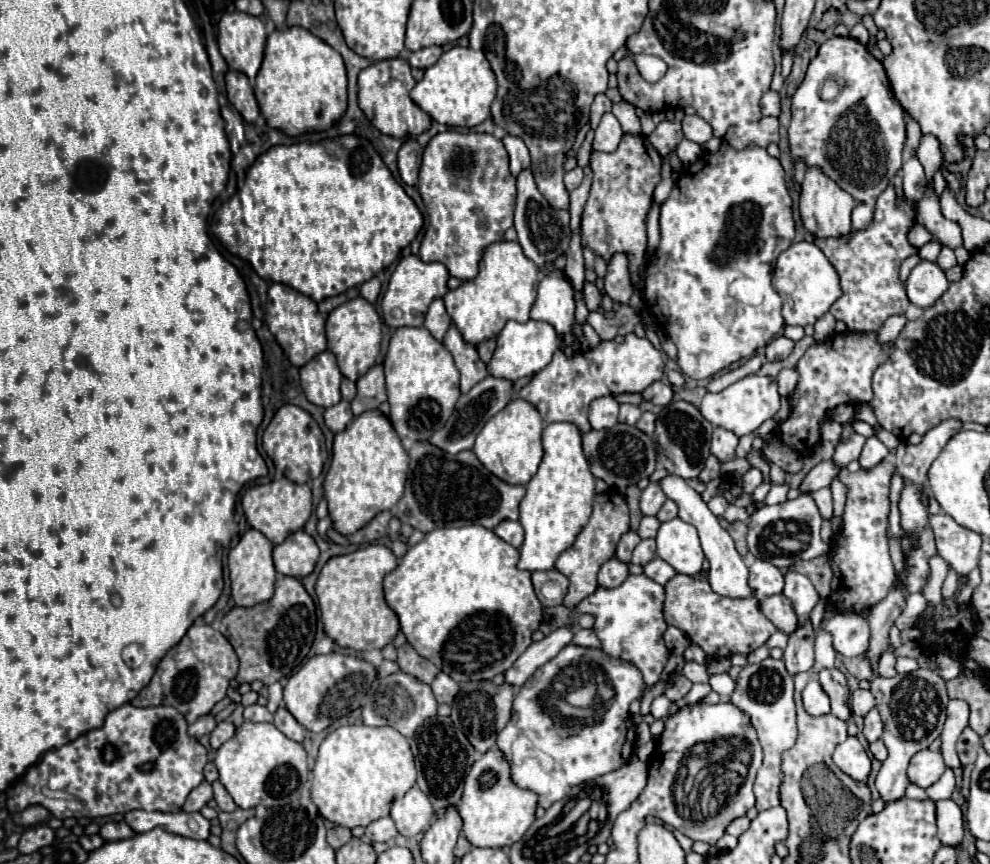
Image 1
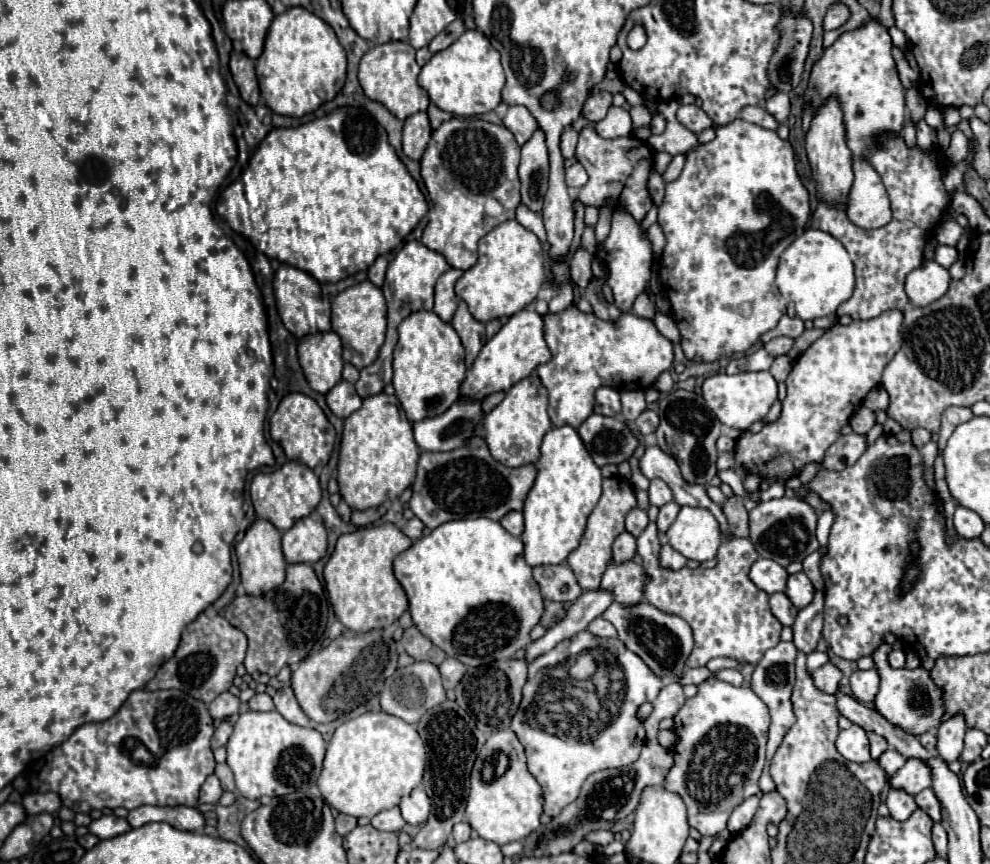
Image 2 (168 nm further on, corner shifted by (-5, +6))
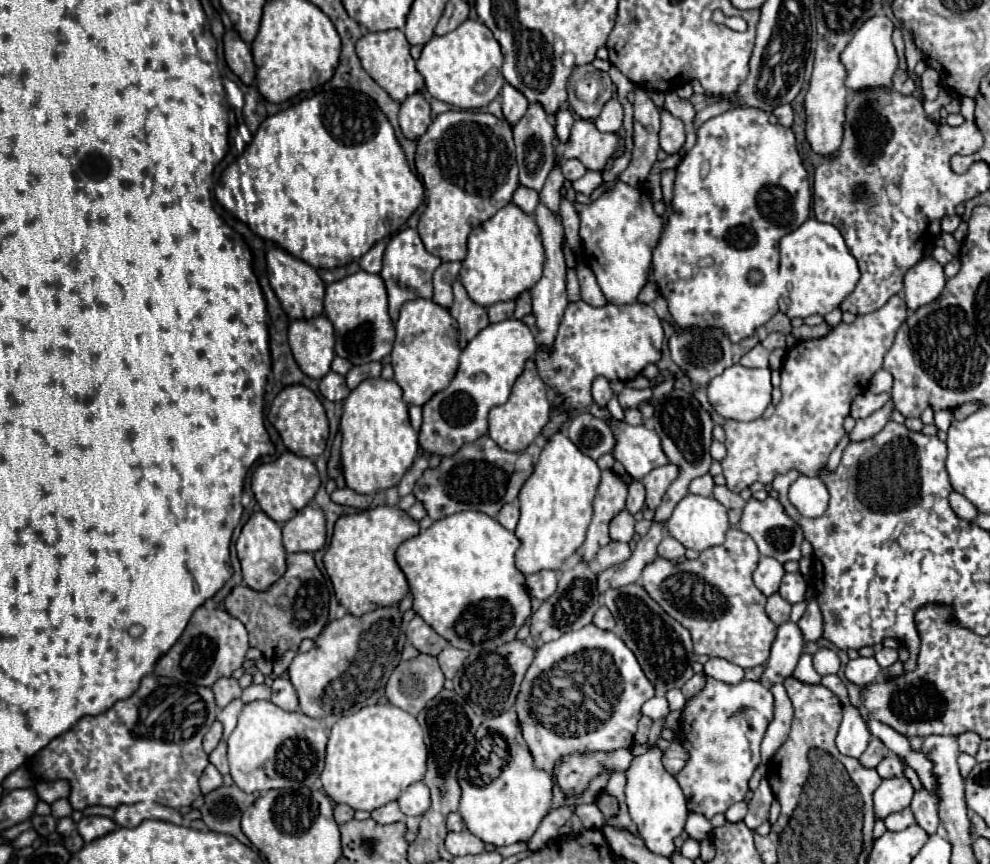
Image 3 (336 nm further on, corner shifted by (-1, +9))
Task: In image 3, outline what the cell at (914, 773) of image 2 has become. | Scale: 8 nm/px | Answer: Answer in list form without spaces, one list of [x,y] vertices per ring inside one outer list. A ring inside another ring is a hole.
[[[905,777],[885,779],[873,793],[875,817],[885,819],[891,813],[903,811],[905,807],[909,807],[911,795],[913,795],[913,785]]]

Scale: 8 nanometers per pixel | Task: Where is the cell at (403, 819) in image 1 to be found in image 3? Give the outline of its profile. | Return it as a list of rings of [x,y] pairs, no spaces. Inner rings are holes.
[[[419,781],[409,785],[397,801],[407,817],[415,817],[415,815],[423,815],[431,807],[431,793],[429,787],[423,781]]]

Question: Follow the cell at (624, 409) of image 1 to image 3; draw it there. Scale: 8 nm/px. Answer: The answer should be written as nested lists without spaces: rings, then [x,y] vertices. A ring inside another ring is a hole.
[[[625,387],[625,389],[617,395],[619,405],[621,405],[623,409],[639,407],[639,405],[641,405],[645,399],[649,399],[649,397],[651,397],[651,391],[649,391],[649,389],[639,391],[639,389],[631,389],[631,387]]]

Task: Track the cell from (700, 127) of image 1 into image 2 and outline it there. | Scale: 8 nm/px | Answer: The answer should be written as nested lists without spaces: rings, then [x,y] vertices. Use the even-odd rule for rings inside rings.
[[[691,104],[691,106],[679,106],[679,110],[677,110],[677,120],[679,120],[685,128],[689,128],[691,132],[695,132],[695,134],[699,134],[699,132],[703,132],[705,128],[711,128],[711,126],[713,126],[711,118],[709,118],[699,106],[695,106],[695,104]]]

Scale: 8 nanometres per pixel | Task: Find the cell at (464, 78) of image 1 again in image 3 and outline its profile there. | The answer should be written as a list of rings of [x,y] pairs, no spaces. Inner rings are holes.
[[[467,19],[455,31],[433,37],[421,51],[417,71],[425,79],[425,89],[431,97],[455,105],[459,109],[487,107],[501,91],[505,79],[501,73],[503,55],[497,39],[481,21]]]

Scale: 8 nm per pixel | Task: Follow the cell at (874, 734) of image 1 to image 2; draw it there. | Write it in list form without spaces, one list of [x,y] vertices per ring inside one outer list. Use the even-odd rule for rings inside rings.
[[[869,732],[869,742],[871,742],[871,756],[873,756],[873,760],[877,760],[889,748],[887,740],[883,736],[875,734],[875,732]]]

